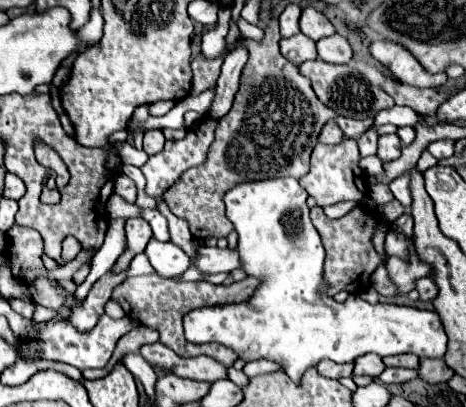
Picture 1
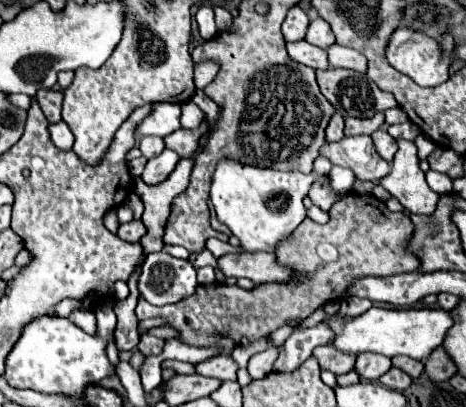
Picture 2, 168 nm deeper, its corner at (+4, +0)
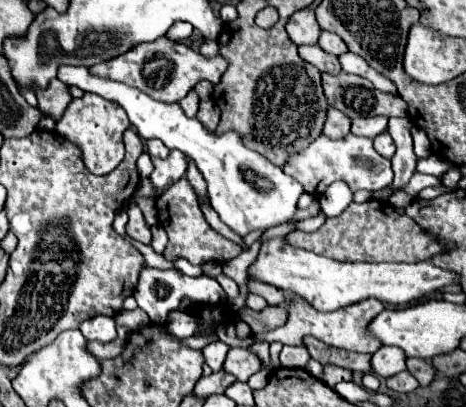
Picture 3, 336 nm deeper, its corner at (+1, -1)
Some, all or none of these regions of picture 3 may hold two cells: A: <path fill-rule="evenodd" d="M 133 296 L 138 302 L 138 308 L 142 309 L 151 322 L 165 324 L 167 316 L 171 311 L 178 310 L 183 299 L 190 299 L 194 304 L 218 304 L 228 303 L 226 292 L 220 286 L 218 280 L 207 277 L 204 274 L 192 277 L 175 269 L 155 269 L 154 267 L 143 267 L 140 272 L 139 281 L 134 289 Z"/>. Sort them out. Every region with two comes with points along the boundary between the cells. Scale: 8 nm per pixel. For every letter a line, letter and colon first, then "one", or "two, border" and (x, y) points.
A: one

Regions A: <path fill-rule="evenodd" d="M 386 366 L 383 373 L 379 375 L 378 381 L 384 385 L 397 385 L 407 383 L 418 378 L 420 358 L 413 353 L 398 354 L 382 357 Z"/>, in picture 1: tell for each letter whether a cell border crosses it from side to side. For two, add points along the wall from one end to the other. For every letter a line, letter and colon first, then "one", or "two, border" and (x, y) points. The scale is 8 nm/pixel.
A: two, border (386, 367), (400, 366), (416, 370)

